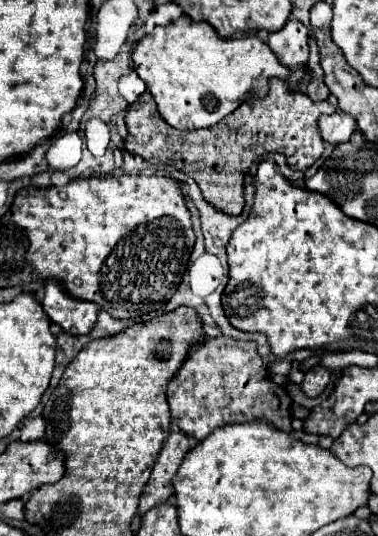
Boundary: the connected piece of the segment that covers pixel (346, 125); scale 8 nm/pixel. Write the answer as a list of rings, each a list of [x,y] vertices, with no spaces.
[[[336,111],[332,115],[322,115],[318,119],[318,129],[324,141],[328,141],[330,145],[340,145],[340,143],[348,143],[350,137],[356,131],[356,121],[352,119],[352,115]]]

